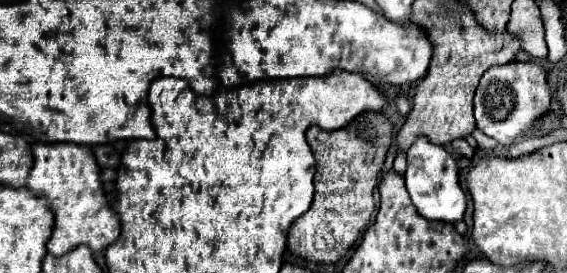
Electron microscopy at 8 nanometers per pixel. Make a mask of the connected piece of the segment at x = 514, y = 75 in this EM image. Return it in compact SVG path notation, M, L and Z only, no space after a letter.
M510 62L484 72L474 96L474 118L486 136L498 140L502 146L510 146L518 136L536 130L548 106L550 88L544 68L534 62Z

